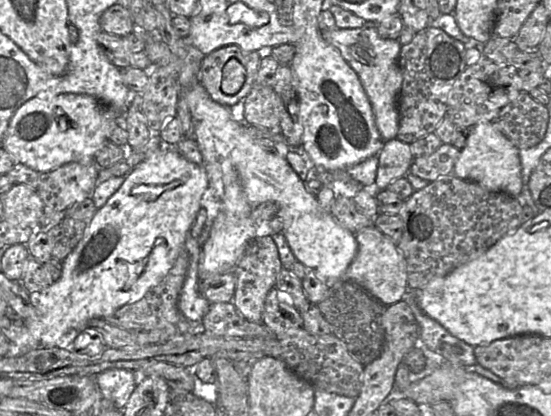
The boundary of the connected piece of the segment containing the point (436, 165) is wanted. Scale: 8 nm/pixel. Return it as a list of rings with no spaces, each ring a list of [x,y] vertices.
[[[452,144],[442,145],[432,154],[414,158],[409,172],[428,182],[453,175],[460,149]]]

